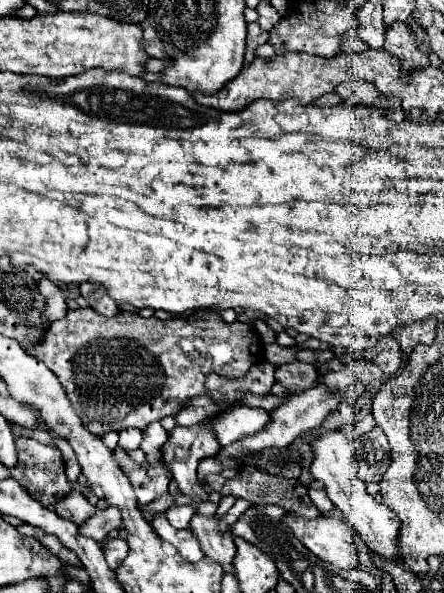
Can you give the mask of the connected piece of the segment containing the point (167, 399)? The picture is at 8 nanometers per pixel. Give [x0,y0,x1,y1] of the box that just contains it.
[28,307,260,437]

